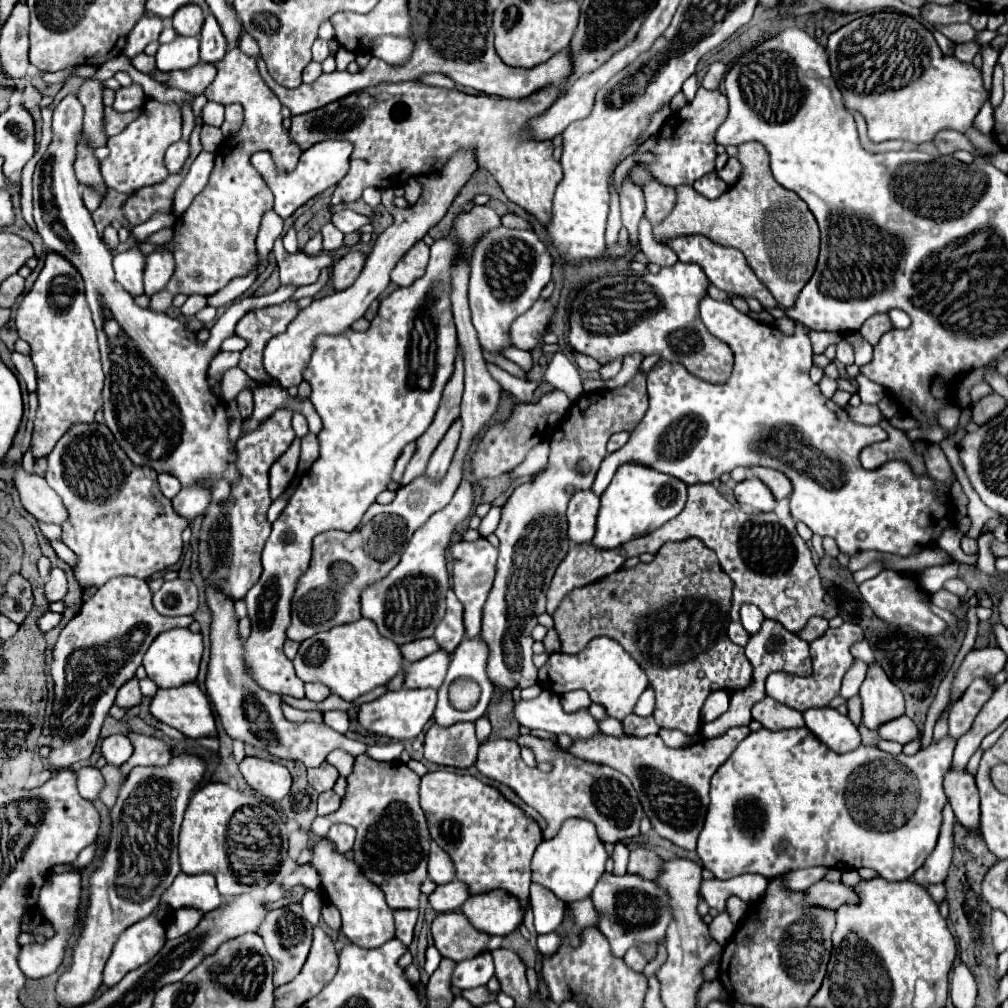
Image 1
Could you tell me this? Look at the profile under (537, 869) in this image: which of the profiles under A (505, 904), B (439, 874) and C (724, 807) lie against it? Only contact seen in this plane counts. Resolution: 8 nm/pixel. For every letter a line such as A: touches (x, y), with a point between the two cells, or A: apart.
A: apart
B: apart
C: apart

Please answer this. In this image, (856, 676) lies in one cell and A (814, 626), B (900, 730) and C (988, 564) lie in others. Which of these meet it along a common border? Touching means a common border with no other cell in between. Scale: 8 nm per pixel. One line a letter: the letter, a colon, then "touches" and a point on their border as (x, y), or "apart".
A: apart
B: apart
C: apart

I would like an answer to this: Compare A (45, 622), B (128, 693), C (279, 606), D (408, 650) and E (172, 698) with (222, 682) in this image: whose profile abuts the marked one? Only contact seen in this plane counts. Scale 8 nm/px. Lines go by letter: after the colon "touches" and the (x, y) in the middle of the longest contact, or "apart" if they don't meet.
A: apart
B: apart
C: touches (251, 675)
D: apart
E: touches (210, 702)

